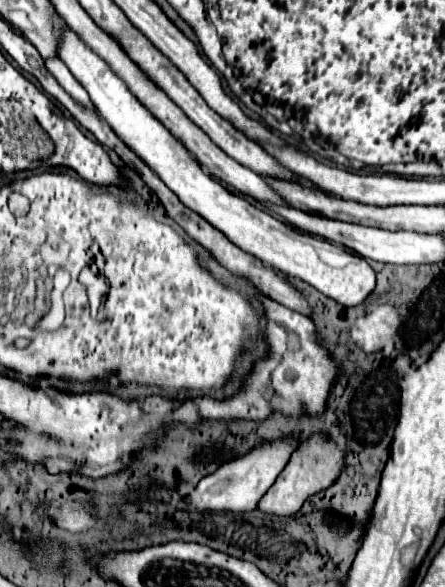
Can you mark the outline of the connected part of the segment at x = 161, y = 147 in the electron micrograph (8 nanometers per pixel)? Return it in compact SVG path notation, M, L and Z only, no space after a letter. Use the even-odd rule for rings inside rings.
M69 26L61 30L57 54L69 66L73 76L85 86L101 118L149 168L159 174L159 178L179 196L187 208L201 214L231 242L241 246L241 250L257 256L265 264L275 266L289 276L301 278L343 306L359 306L369 298L369 294L375 290L375 272L365 258L347 252L339 244L331 244L323 238L291 228L289 224L249 204L241 194L229 192L211 174L203 172L203 166L189 154L185 144L137 100L137 96L111 70L111 66L99 54L95 54Z

